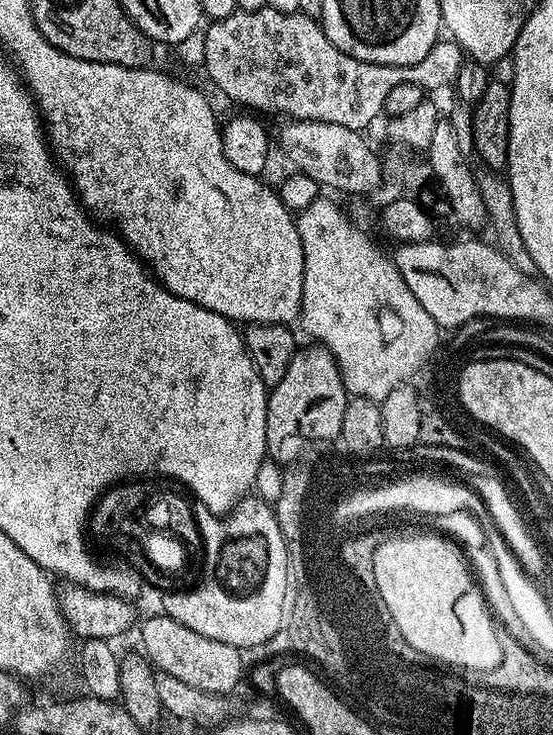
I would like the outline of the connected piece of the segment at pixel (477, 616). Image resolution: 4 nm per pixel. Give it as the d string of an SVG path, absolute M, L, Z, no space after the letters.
M389 535L377 546L374 554L374 579L382 602L401 631L402 638L429 661L452 663L456 670L469 668L472 672L491 673L502 658L498 646L498 624L491 608L484 601L480 585L461 549L451 539L436 536Z

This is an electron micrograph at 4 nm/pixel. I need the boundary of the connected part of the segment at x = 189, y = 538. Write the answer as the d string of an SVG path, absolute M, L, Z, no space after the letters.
M121 482L108 489L99 500L92 506L90 513L90 532L97 536L100 540L105 540L114 551L120 556L125 556L127 563L135 568L140 573L145 581L148 580L156 588L164 588L163 590L187 590L197 583L198 577L201 575L202 568L199 563L192 564L192 560L196 562L203 561L204 558L204 543L200 537L200 531L196 525L196 514L193 505L188 505L182 497L176 492L171 492L168 488L163 488L160 484L148 484L152 482Z

